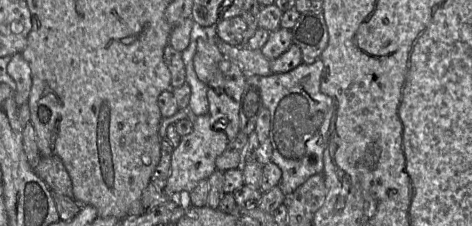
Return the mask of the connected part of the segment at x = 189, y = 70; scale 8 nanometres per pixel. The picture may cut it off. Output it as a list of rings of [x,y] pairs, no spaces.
[[[199,29],[192,30],[190,43],[188,47],[181,52],[185,67],[185,82],[190,86],[191,90],[188,108],[195,116],[205,115],[209,112],[207,98],[208,87],[198,79],[193,66],[193,57],[197,46],[196,41],[200,36]]]

